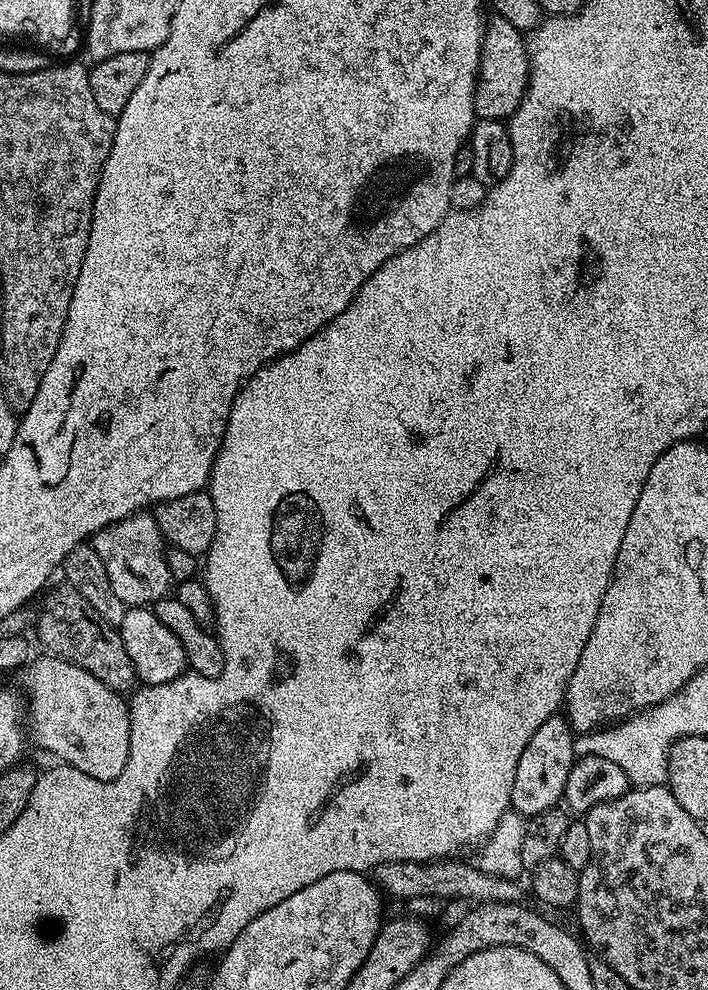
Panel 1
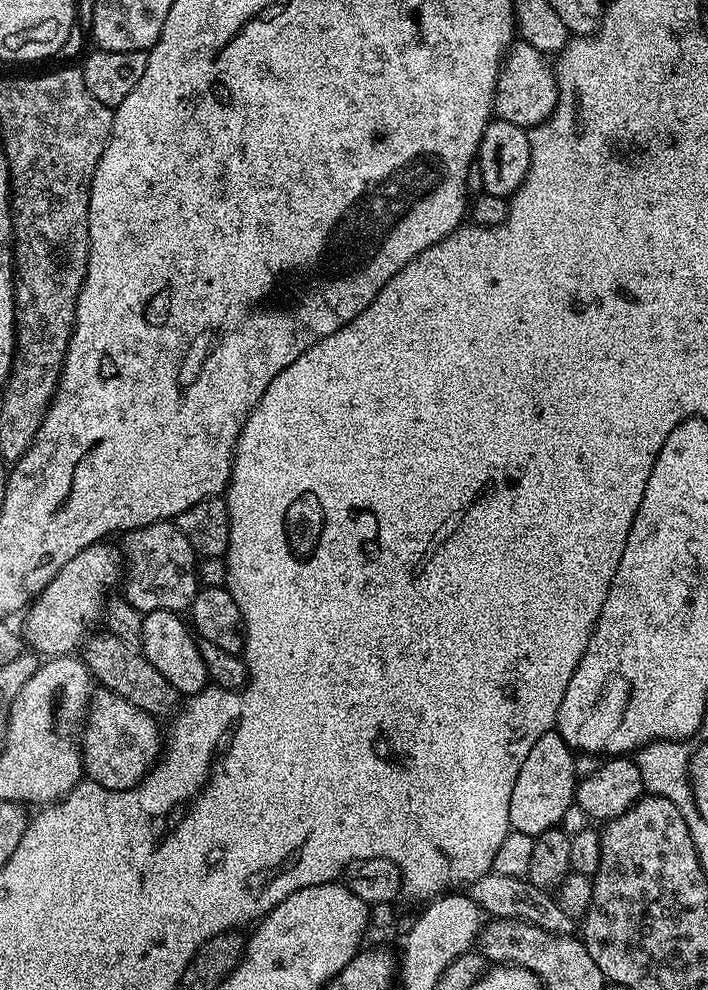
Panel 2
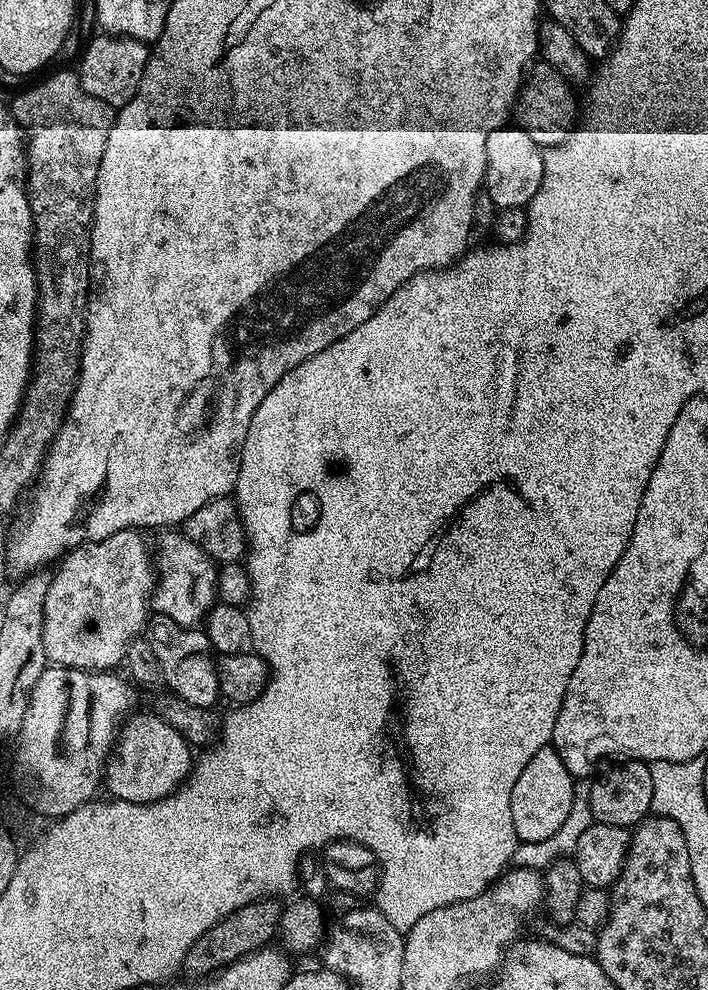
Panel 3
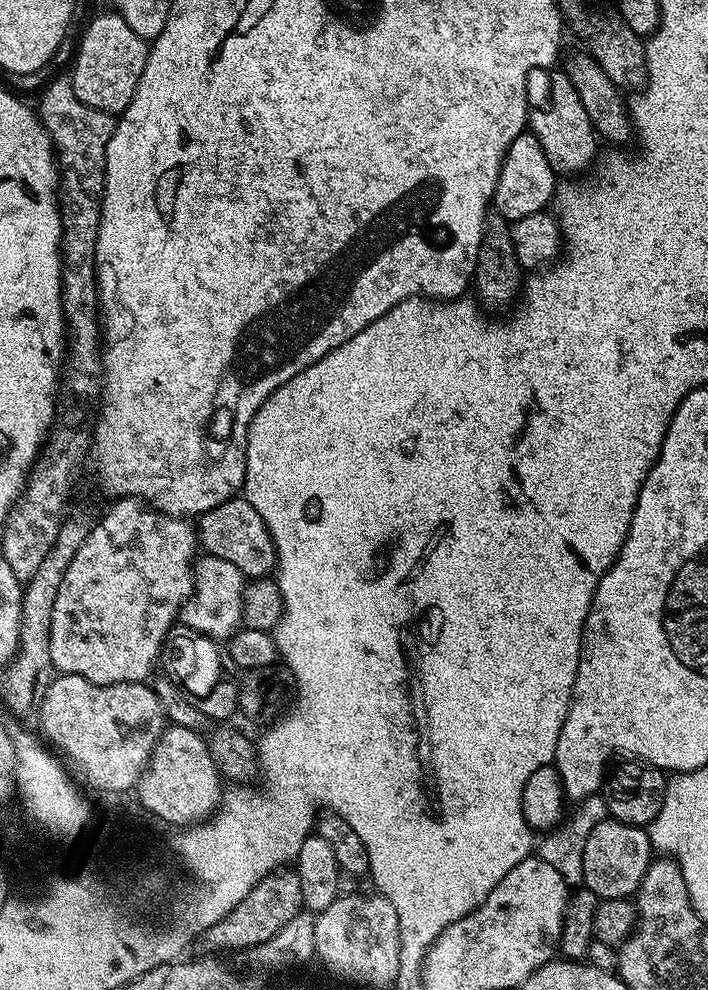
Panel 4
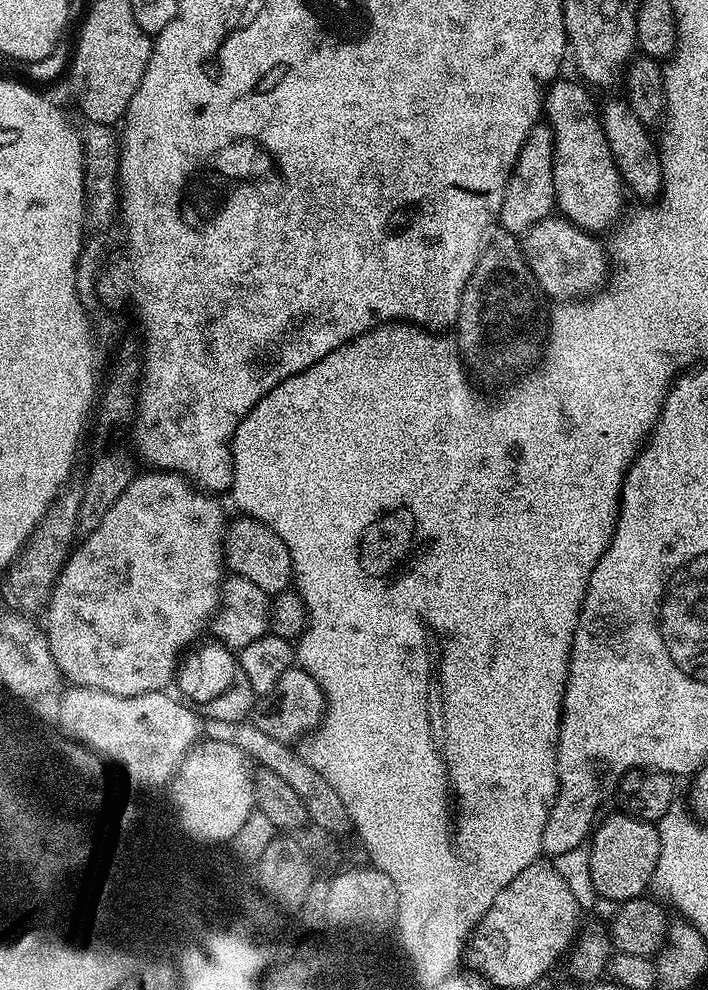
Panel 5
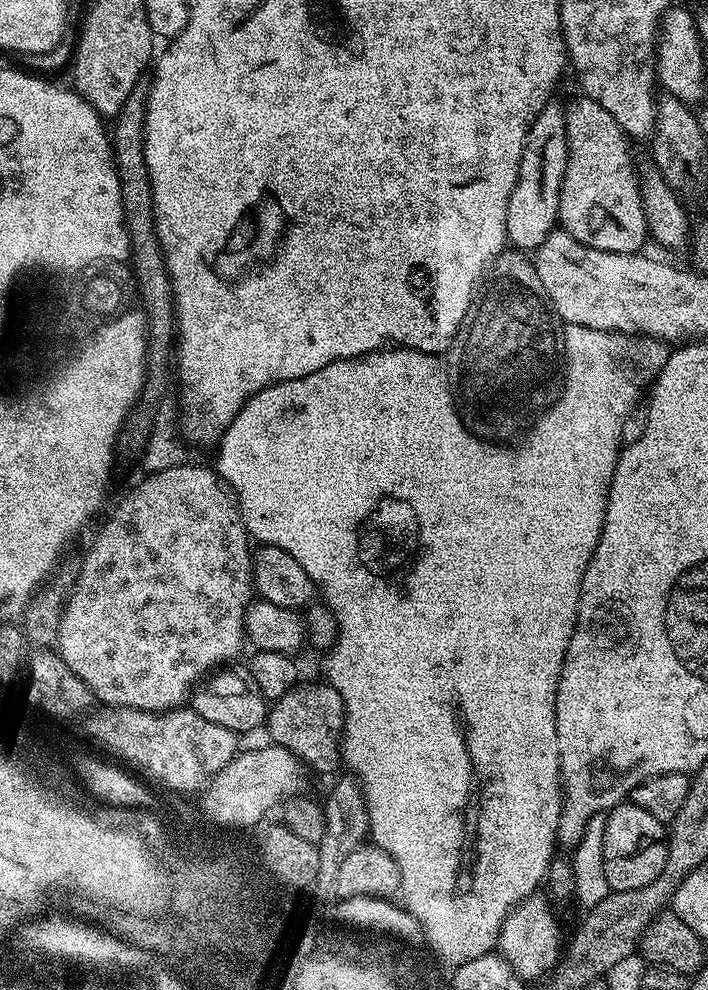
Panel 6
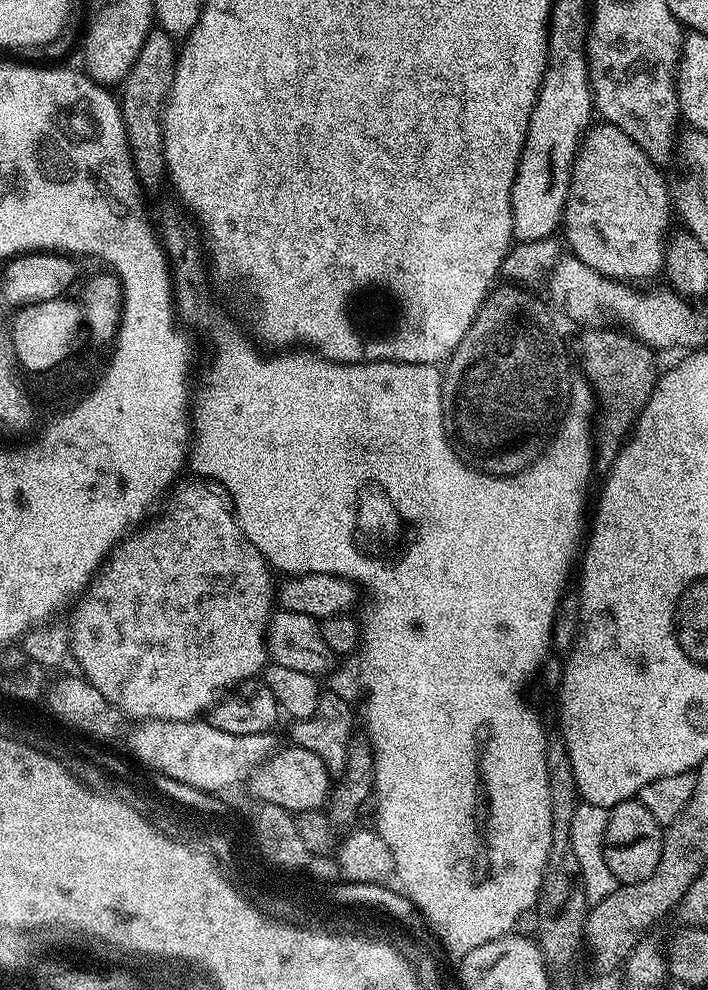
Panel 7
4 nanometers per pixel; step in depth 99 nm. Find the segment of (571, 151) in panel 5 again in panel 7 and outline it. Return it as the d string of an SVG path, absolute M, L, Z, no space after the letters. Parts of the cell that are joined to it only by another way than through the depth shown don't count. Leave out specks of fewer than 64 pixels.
M607 122L593 123L585 131L576 160L572 164L572 181L568 187L568 200L564 204L562 233L568 239L571 255L578 257L586 266L598 270L611 280L637 282L660 276L664 267L664 245L669 235L668 223L674 220L674 205L670 184L661 169L618 126Z

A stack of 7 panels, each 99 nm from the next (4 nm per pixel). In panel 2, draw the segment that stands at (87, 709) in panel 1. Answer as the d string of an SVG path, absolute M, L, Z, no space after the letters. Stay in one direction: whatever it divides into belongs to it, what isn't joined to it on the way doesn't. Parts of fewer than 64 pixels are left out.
M100 690L92 697L88 706L88 715L84 717L82 725L82 755L84 757L84 771L87 779L98 786L106 786L106 790L130 790L135 788L147 776L153 764L162 752L162 732L157 717L138 710L126 698L107 690Z

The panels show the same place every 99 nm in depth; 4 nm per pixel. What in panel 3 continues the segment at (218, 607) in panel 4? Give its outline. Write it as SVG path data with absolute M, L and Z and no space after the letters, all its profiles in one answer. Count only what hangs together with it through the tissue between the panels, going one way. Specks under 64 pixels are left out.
M164 530L159 536L160 541L154 544L154 567L158 579L156 590L152 593L151 611L178 622L183 628L196 628L207 617L218 596L217 561L205 554L202 546L190 542L183 531Z

